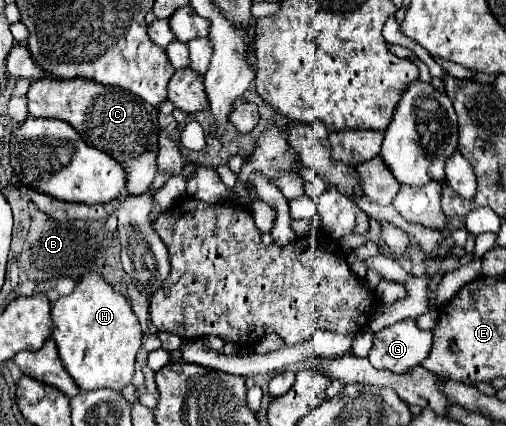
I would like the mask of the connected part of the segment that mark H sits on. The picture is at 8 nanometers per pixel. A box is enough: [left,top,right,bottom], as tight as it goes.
[51,270,143,390]

